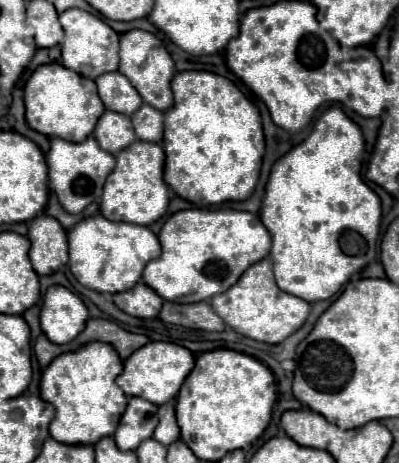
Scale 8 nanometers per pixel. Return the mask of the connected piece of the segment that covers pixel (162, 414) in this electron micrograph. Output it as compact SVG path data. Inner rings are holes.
M167 402L167 404L159 406L159 424L155 428L153 438L159 440L165 446L169 446L171 442L179 440L179 424L175 420L175 406L173 406L173 402Z

